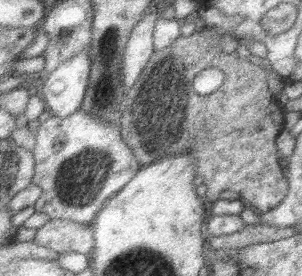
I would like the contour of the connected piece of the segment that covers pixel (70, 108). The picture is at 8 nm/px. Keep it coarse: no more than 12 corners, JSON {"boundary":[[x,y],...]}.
{"boundary":[[90,50],[48,76],[50,116],[80,112],[90,88]]}

